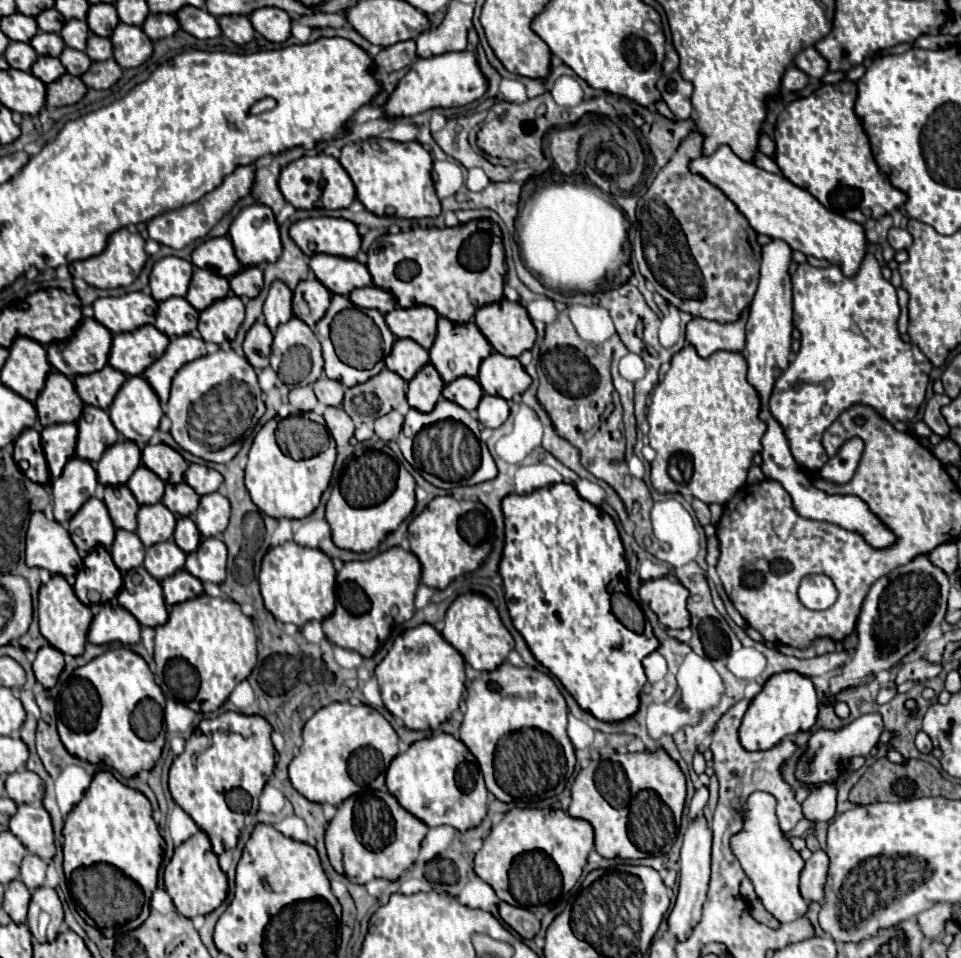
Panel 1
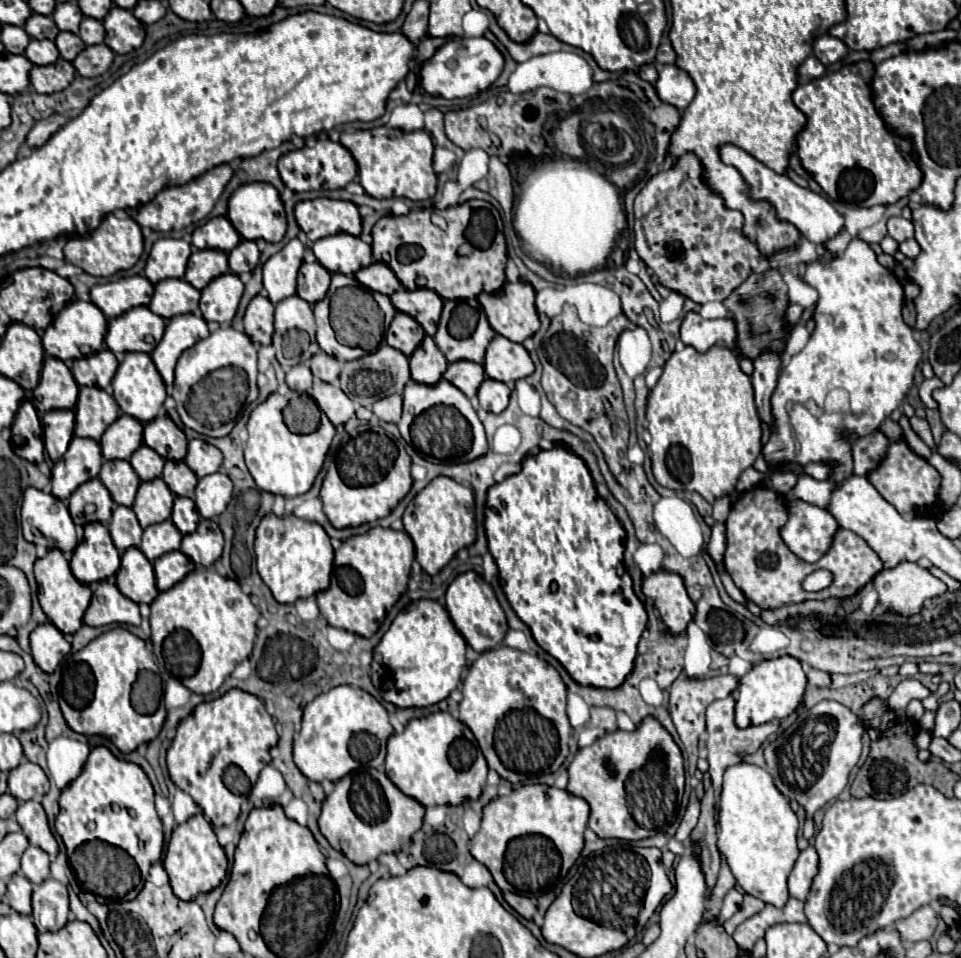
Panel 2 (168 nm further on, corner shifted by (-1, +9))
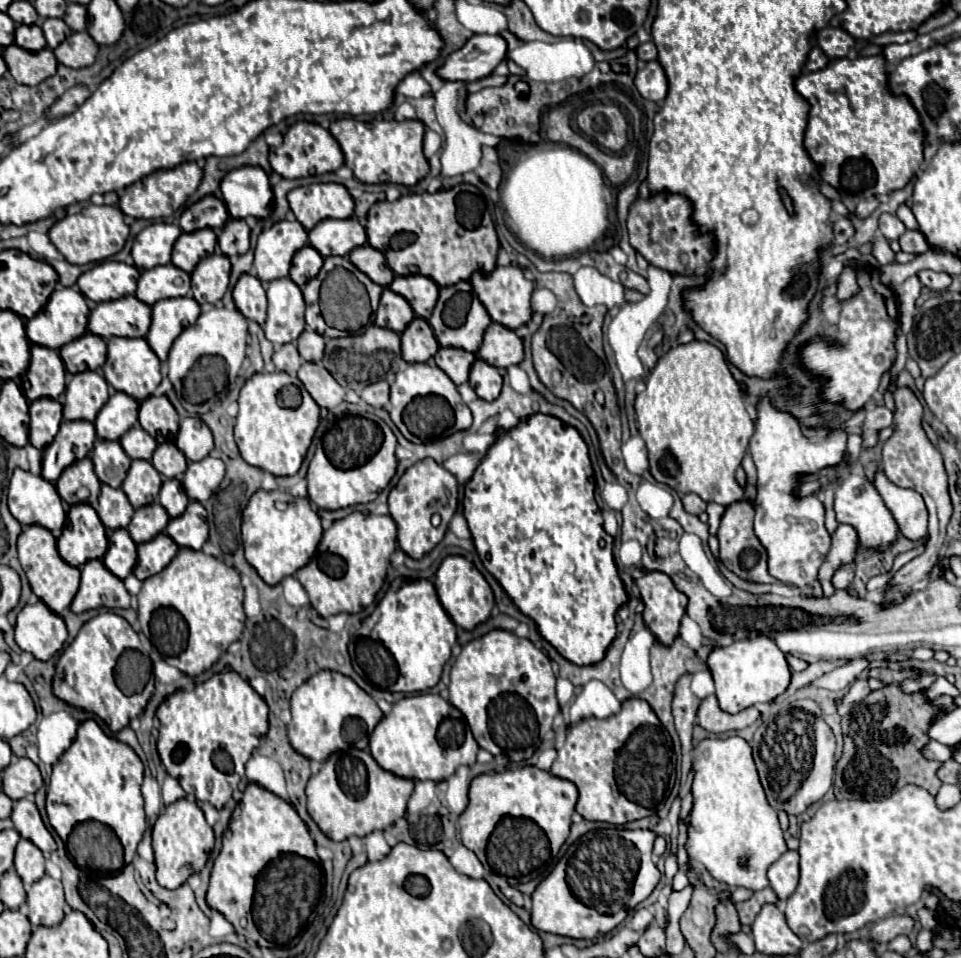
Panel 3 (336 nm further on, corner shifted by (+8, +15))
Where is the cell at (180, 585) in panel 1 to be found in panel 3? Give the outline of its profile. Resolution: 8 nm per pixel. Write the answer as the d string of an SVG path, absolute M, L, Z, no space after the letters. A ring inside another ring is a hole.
M165 533L157 535L153 541L137 547L137 569L133 569L135 577L145 581L151 575L161 573L173 557L179 553L179 545L167 537Z

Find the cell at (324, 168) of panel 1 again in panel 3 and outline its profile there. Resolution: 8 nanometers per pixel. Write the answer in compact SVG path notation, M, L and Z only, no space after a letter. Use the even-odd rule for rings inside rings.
M299 121L289 129L283 143L279 147L271 149L269 163L271 163L273 171L279 173L281 177L299 179L299 177L337 171L345 161L343 161L343 151L339 147L339 143L333 139L333 135L327 129L323 129L321 125Z

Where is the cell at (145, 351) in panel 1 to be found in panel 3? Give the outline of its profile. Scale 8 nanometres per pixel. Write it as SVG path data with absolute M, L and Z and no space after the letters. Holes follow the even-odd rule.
M135 295L125 299L99 303L91 315L87 329L103 339L109 337L145 337L151 325L151 307L137 301Z

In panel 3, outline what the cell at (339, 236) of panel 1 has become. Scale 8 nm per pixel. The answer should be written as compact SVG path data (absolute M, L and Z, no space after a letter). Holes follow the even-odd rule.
M315 183L297 187L289 195L291 211L309 231L323 219L349 219L353 215L353 199L339 183Z

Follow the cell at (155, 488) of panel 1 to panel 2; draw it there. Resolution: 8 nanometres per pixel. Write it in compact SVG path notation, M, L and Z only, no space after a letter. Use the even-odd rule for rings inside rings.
M144 443L132 453L130 457L130 465L134 467L134 471L138 473L138 477L142 481L150 481L162 475L164 469L164 459L150 447L146 447Z

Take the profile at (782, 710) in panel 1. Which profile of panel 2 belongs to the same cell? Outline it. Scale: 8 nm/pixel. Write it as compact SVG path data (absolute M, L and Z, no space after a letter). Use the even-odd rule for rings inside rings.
M784 655L776 659L766 659L756 663L744 677L738 681L736 689L736 725L750 727L762 725L772 719L784 719L800 705L806 689L806 675L798 659Z

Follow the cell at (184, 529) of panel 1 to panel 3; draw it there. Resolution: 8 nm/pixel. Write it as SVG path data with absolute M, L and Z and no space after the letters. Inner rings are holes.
M167 479L161 487L159 503L165 507L169 517L179 517L187 509L189 497L185 497L185 489L177 479L173 479L173 481Z

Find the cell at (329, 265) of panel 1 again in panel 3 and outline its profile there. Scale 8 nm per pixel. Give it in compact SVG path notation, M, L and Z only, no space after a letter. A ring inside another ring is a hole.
M325 219L325 221L317 223L309 231L309 243L311 243L313 249L319 251L321 257L331 257L331 255L345 257L355 247L363 247L367 243L367 233L365 233L365 229L355 219Z

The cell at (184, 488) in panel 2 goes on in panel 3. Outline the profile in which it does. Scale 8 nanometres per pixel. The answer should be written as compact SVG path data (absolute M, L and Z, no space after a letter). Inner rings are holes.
M165 443L159 445L153 453L151 459L153 467L167 479L179 479L183 477L185 469L187 469L187 459L185 455L175 447L175 443Z

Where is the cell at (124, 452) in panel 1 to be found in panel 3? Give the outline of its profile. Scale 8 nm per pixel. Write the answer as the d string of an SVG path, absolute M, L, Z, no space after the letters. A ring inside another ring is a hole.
M111 395L95 419L97 437L105 441L119 441L137 423L137 409L139 403L129 395Z

